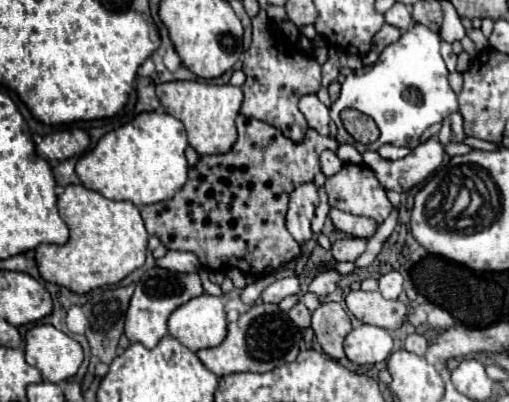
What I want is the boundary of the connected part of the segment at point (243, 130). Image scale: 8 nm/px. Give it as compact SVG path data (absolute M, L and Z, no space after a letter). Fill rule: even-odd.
M243 114L237 116L237 132L239 138L235 146L221 156L201 156L189 146L185 150L185 158L189 162L187 184L179 190L179 194L175 194L175 198L163 204L159 202L151 206L143 206L141 216L145 220L147 232L157 236L165 244L165 248L193 252L195 256L203 248L203 264L201 264L203 268L213 268L213 270L239 268L245 274L261 276L267 266L277 270L281 264L301 254L301 246L295 244L293 236L285 228L289 194L293 192L293 188L301 186L303 182L311 182L313 176L321 170L319 154L327 148L335 152L339 144L335 138L319 136L315 130L309 130L303 142L293 144L277 128L271 128L261 120L247 118Z

